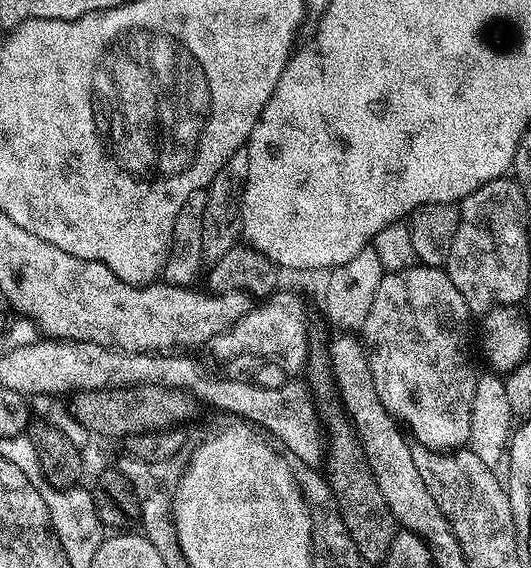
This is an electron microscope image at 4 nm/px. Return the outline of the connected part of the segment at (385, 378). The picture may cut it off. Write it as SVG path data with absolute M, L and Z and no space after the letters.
M417 263L408 269L385 272L378 283L378 291L374 291L370 315L362 326L363 336L366 341L368 336L367 344L370 346L374 387L378 391L378 399L382 399L393 417L403 422L410 431L412 428L423 448L455 451L470 442L470 411L478 376L478 368L472 362L474 325L472 329L471 319L466 299L462 299L462 291L454 287L443 268L434 265Z

